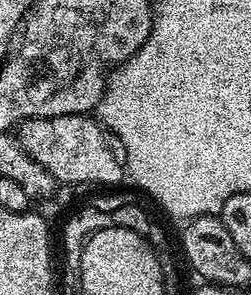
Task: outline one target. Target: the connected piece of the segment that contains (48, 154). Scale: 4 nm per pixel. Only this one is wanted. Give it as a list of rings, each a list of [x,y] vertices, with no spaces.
[[[73,113],[72,115],[60,115],[59,117],[41,117],[40,119],[28,119],[17,126],[16,136],[24,151],[40,163],[54,177],[55,182],[66,185],[114,185],[121,177],[124,177],[124,165],[119,154],[110,150],[106,142],[108,133],[105,128],[93,116]]]

